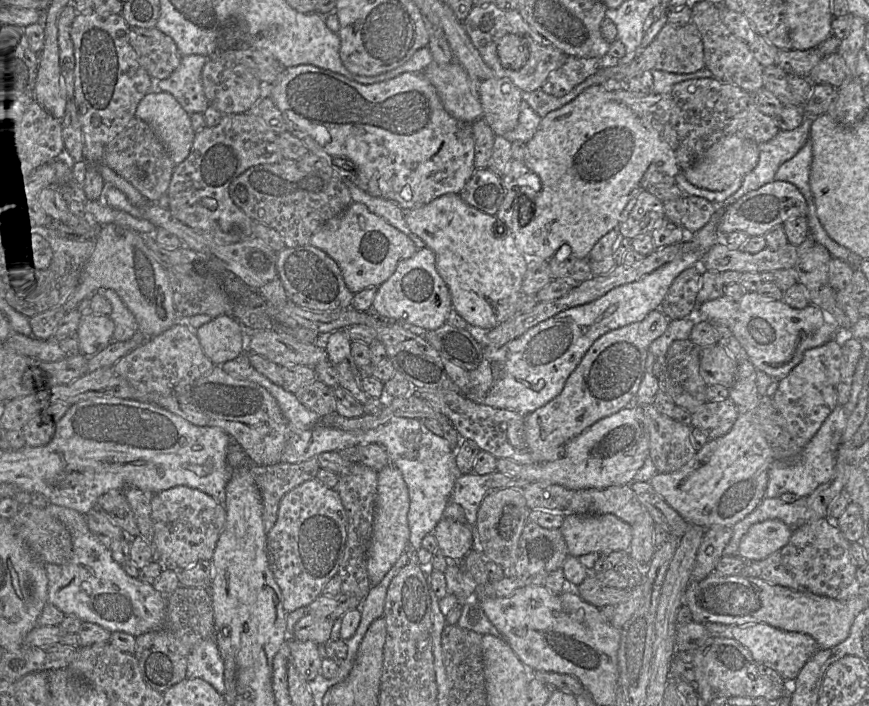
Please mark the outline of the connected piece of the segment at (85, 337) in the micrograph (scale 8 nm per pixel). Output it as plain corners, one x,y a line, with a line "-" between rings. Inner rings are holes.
85,311
79,322
76,336
80,353
92,357
112,342
114,323
109,316

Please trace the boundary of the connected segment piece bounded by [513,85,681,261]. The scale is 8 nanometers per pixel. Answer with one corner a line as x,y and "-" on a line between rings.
594,85
586,88
571,102
548,113
544,118
542,118
535,134
526,143
524,164
531,172
539,176
541,181
541,190
537,192
531,203
528,203
525,208
517,212
519,214
519,222
521,222
521,226
513,237
516,247
525,258
540,258
548,261
556,254
562,245
568,245
571,248
571,253
575,257
579,259
587,259
591,249
601,237
613,229
618,229
620,224
620,215
628,201
632,198
636,198
642,190
641,180
647,171
657,170
672,177
681,172
675,155
670,147
660,139
654,130
646,128
640,119
628,107
613,100
612,88
613,87
603,87
601,85

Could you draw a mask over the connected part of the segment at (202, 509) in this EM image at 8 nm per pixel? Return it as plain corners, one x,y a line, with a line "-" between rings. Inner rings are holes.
176,486
151,497
151,520
153,525
153,560
159,562
164,569
184,570
197,561
212,558
219,535
225,525
226,511
223,504
204,492
187,486

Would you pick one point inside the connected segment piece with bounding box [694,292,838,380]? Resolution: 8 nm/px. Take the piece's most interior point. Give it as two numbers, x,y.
775,336

